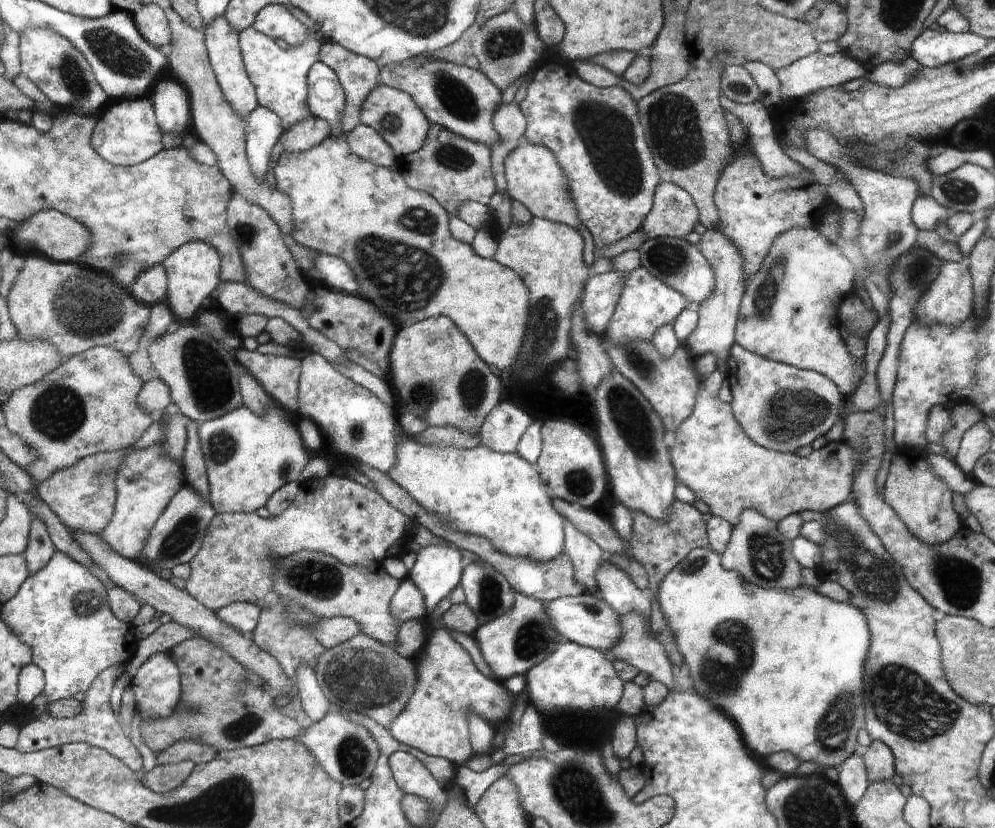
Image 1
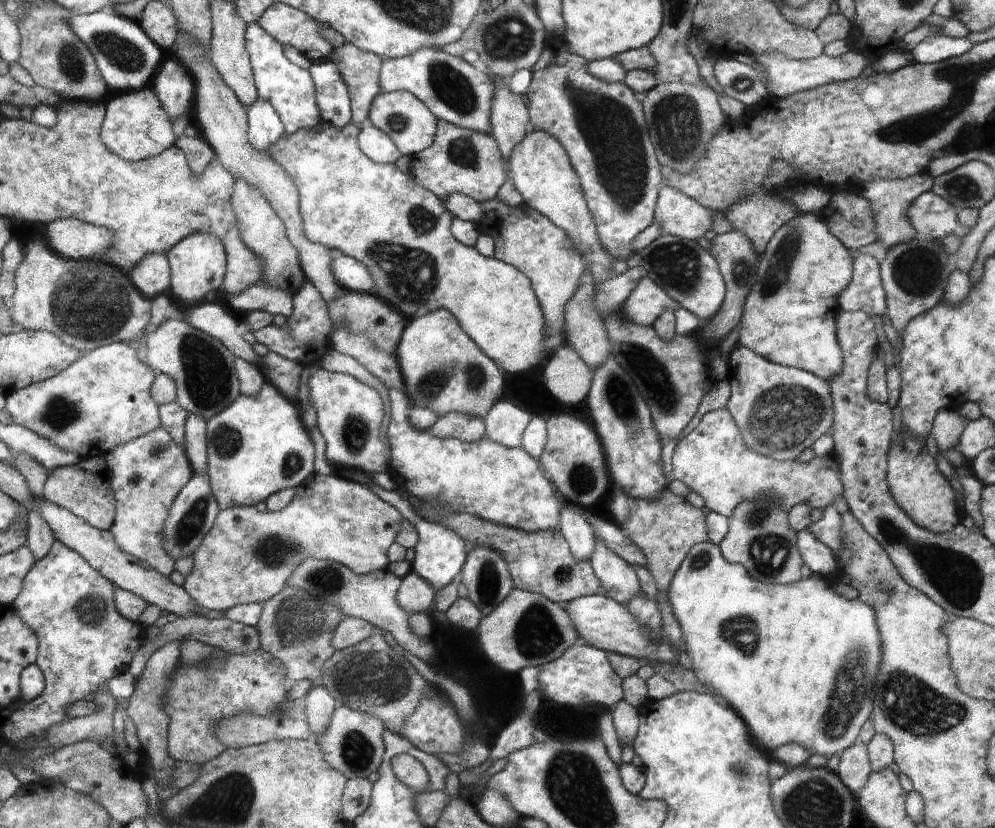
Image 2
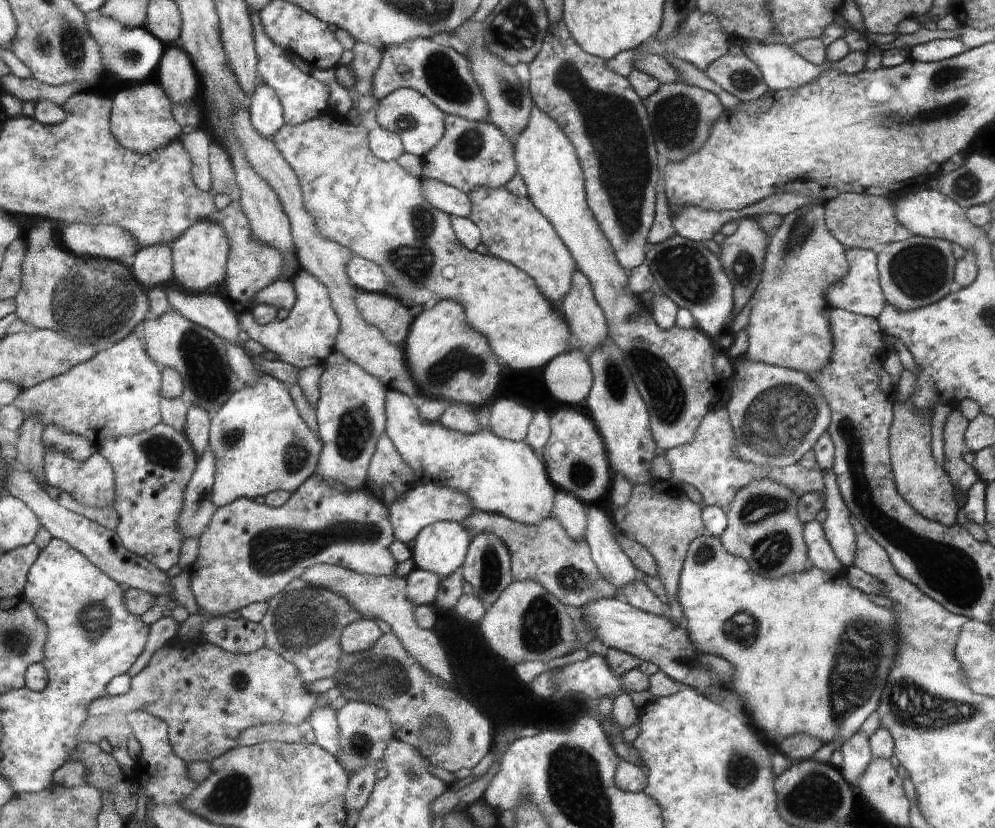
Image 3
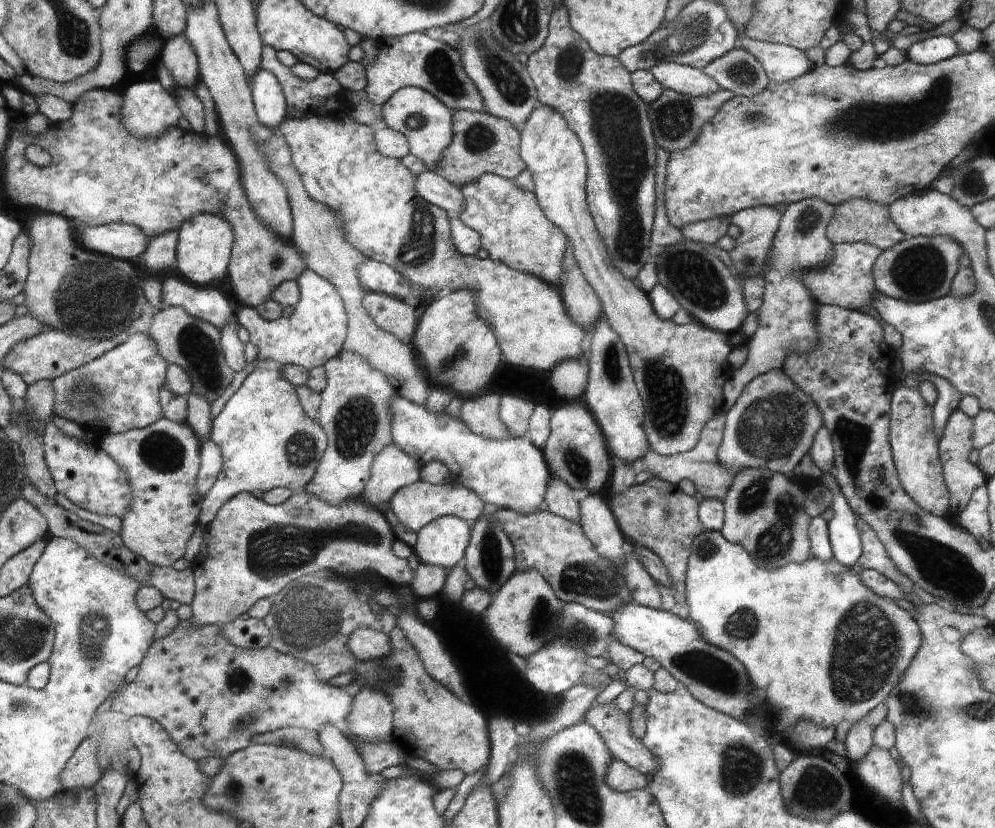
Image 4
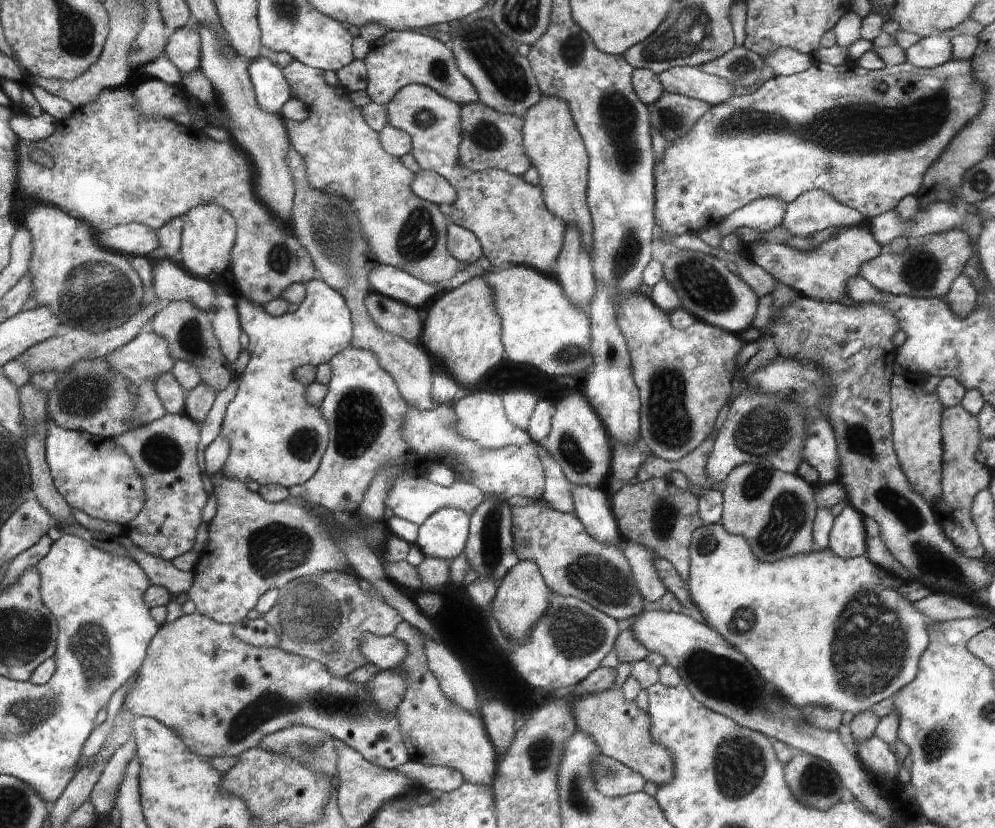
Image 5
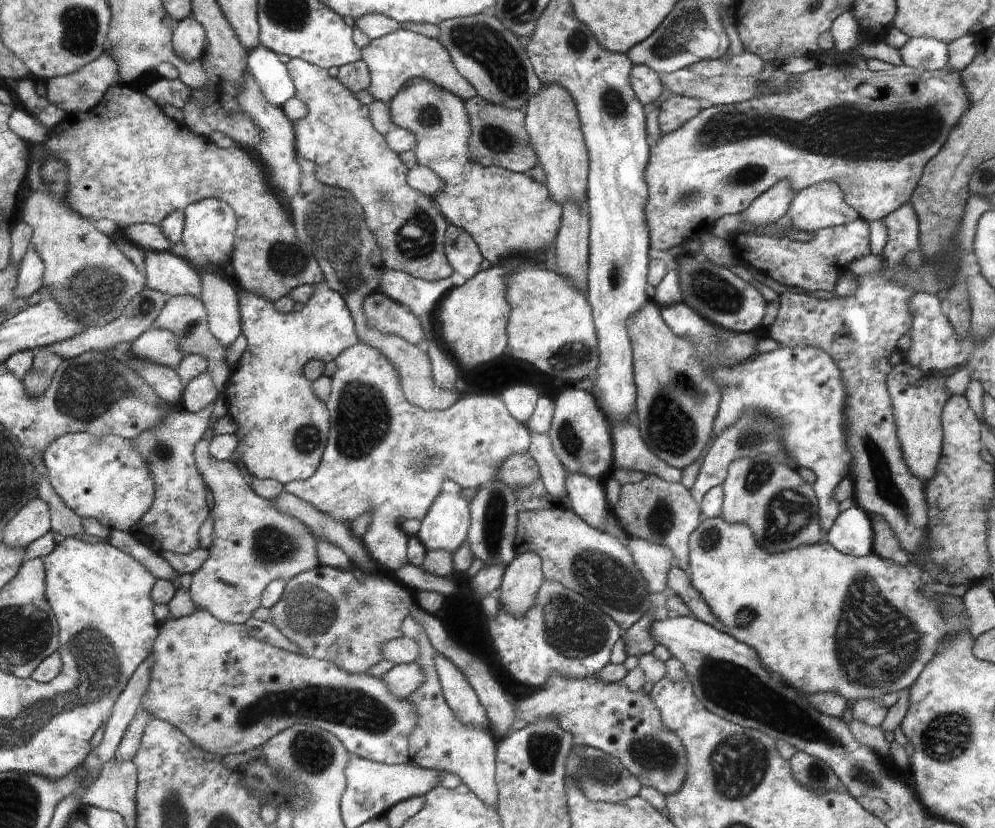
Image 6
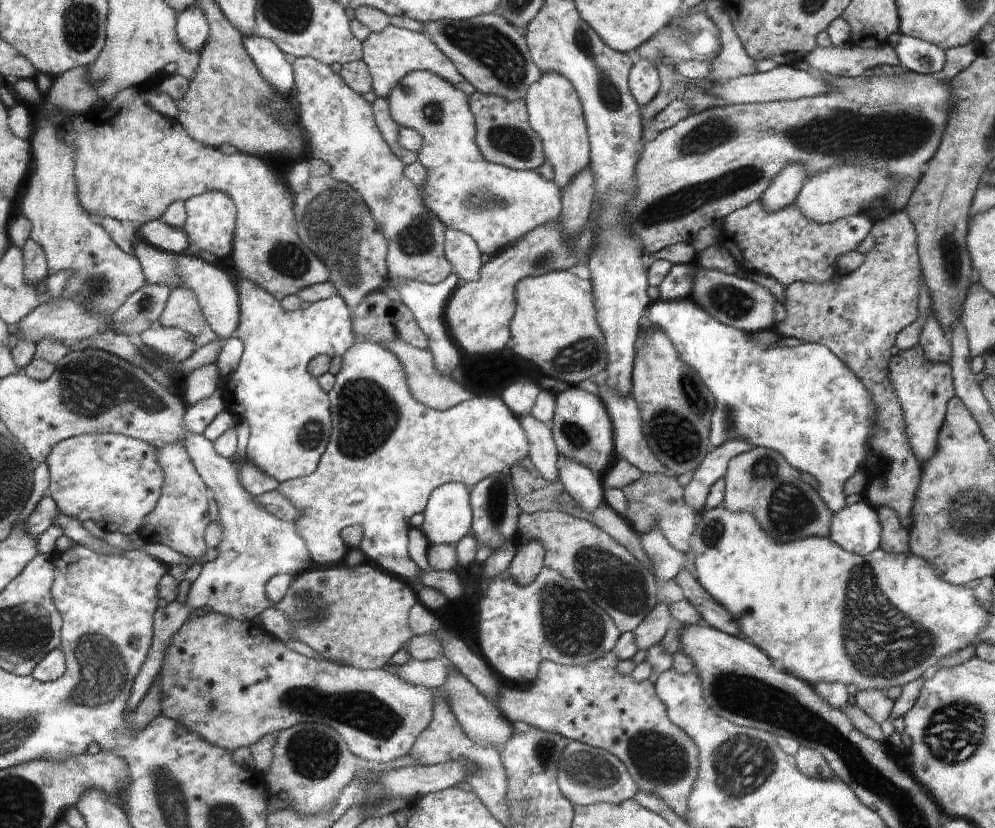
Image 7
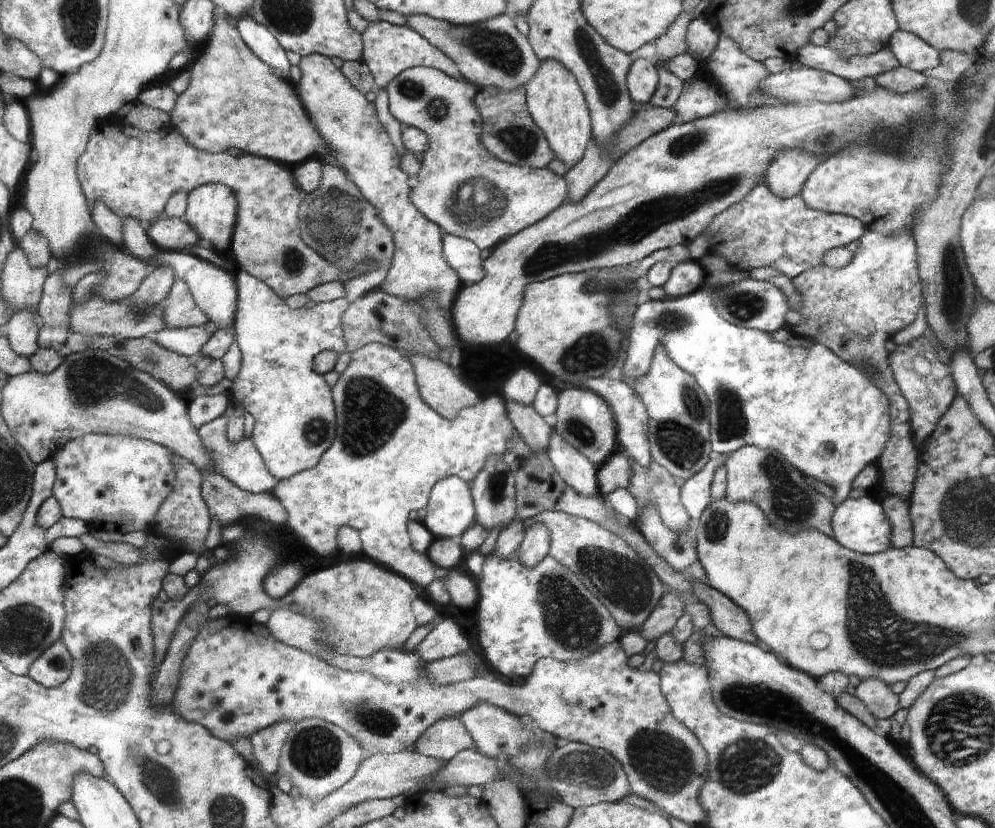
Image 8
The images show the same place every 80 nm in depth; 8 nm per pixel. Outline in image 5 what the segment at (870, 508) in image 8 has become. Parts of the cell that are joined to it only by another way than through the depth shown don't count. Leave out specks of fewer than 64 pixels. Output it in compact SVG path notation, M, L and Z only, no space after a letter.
M848 504L835 519L831 528L829 547L838 556L847 558L866 554L867 530L864 516Z

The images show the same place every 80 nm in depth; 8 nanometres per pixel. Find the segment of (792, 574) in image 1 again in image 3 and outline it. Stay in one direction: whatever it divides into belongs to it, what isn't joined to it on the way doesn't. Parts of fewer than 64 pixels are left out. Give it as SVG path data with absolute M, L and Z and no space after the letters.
M751 480L737 492L728 510L725 510L727 525L720 540L726 552L741 556L754 574L769 579L780 578L791 572L800 572L810 568L808 549L803 539L805 524L799 521L797 513L798 501L799 498L795 492L792 492L792 489L787 489L773 480Z

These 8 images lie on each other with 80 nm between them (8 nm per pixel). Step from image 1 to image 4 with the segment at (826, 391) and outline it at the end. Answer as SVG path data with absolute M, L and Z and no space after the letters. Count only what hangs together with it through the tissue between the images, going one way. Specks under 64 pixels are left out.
M771 370L753 378L742 390L734 404L725 408L725 430L718 458L723 468L745 469L746 467L767 468L775 473L796 474L804 456L824 424L824 416L810 394L805 393L783 370Z

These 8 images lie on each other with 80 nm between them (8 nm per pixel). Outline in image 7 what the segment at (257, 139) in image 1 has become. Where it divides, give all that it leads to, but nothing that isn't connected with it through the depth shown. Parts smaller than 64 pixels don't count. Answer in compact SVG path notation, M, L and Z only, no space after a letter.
M258 33L243 35L243 44L260 68L260 75L264 76L277 93L286 97L294 92L294 68L286 60L283 50L270 37Z

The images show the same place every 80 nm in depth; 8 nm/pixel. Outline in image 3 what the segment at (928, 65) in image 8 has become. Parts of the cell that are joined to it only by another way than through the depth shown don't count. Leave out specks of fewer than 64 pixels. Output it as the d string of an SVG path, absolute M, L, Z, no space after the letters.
M932 38L929 42L912 47L910 56L916 61L933 63L961 55L967 49L967 45L960 39Z

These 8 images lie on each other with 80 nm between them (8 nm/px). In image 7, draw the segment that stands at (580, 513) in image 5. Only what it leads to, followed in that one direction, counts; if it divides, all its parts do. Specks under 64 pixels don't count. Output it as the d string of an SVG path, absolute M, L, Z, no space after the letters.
M564 455L557 456L558 476L567 493L585 511L593 511L604 502L604 488L599 474L588 465Z

